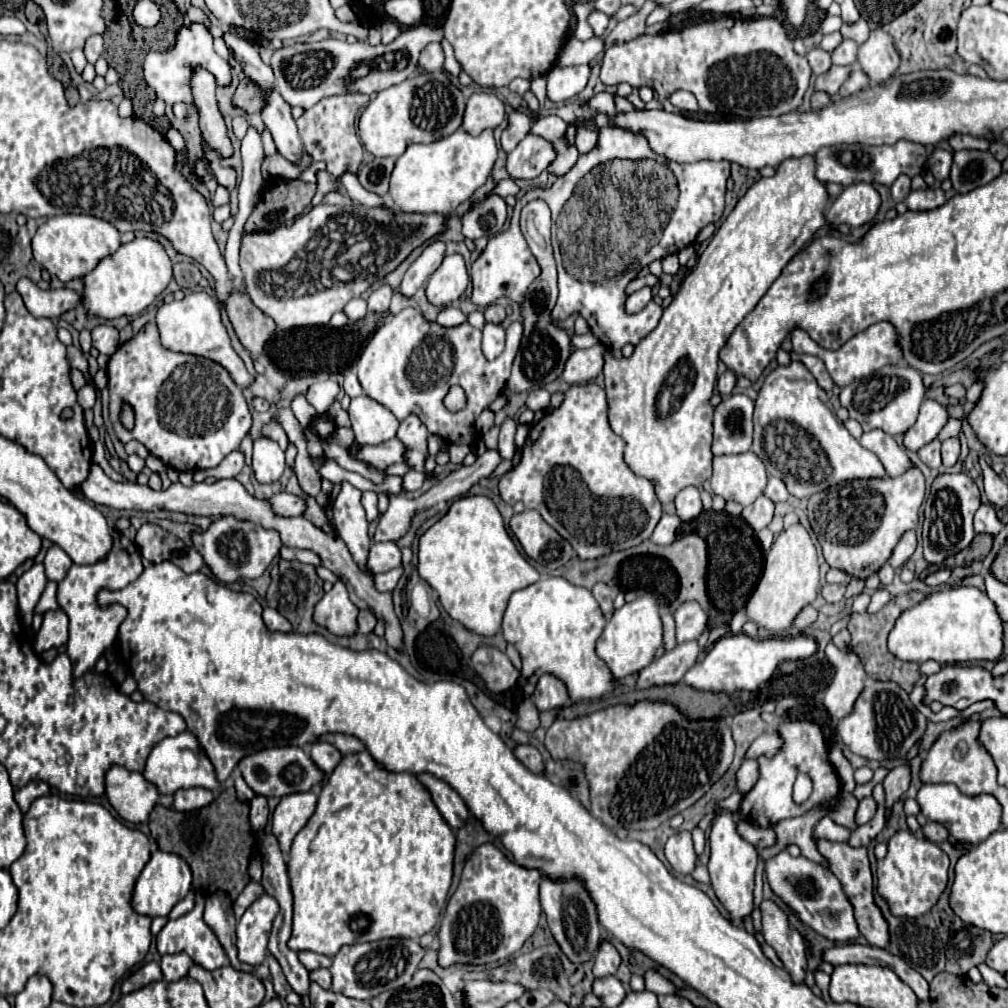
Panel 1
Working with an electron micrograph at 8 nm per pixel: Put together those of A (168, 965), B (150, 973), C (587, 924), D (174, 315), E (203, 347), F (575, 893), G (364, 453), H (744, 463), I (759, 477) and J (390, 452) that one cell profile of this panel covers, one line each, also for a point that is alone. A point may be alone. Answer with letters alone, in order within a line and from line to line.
A
B
C F
D E
G J
H I

